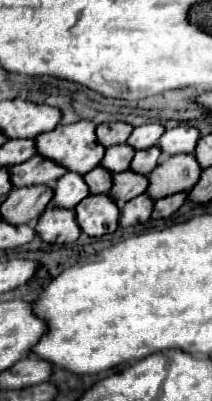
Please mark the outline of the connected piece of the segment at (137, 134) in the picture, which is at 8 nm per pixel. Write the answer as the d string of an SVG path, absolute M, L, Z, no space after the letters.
M144 124L144 126L134 128L134 132L128 138L128 144L134 150L146 150L146 148L156 146L162 134L164 134L164 128L160 124Z

